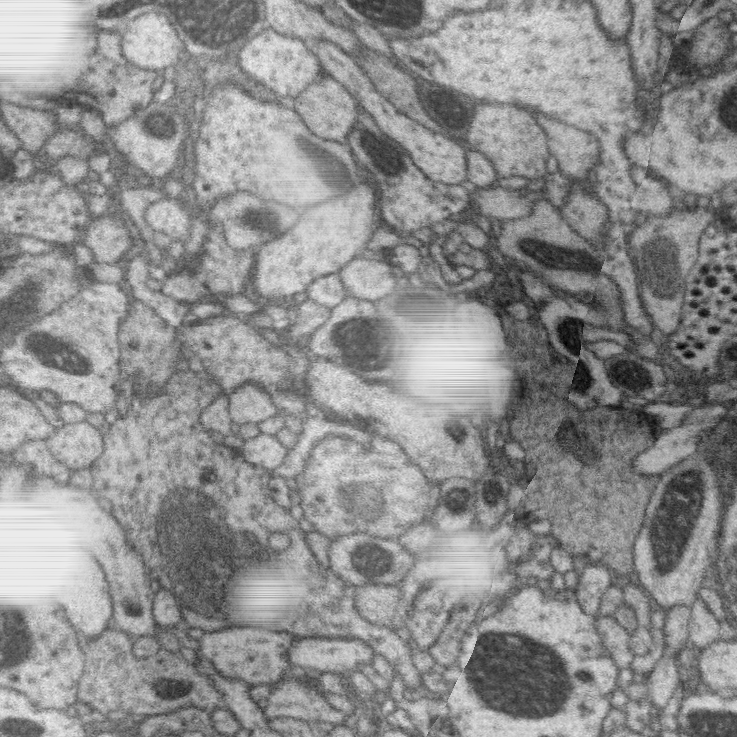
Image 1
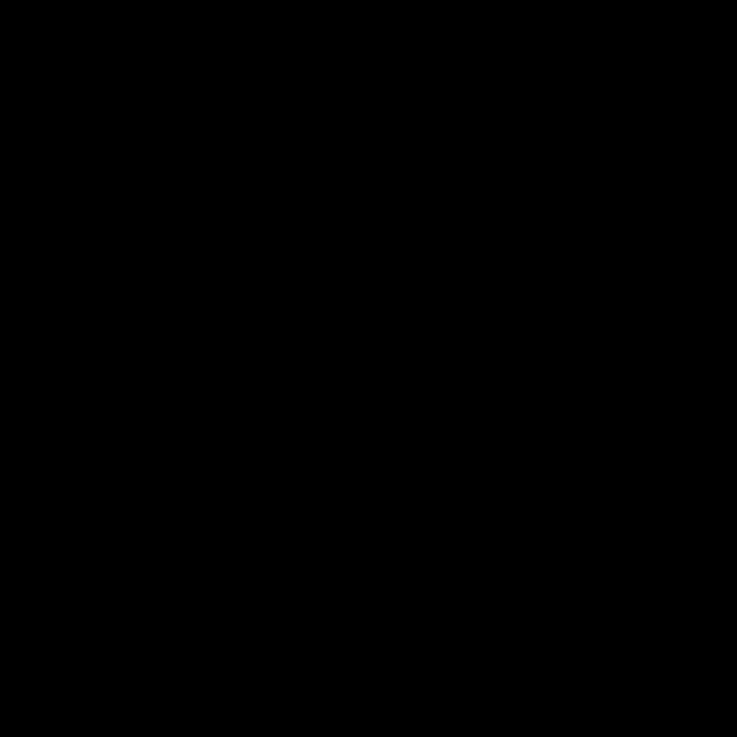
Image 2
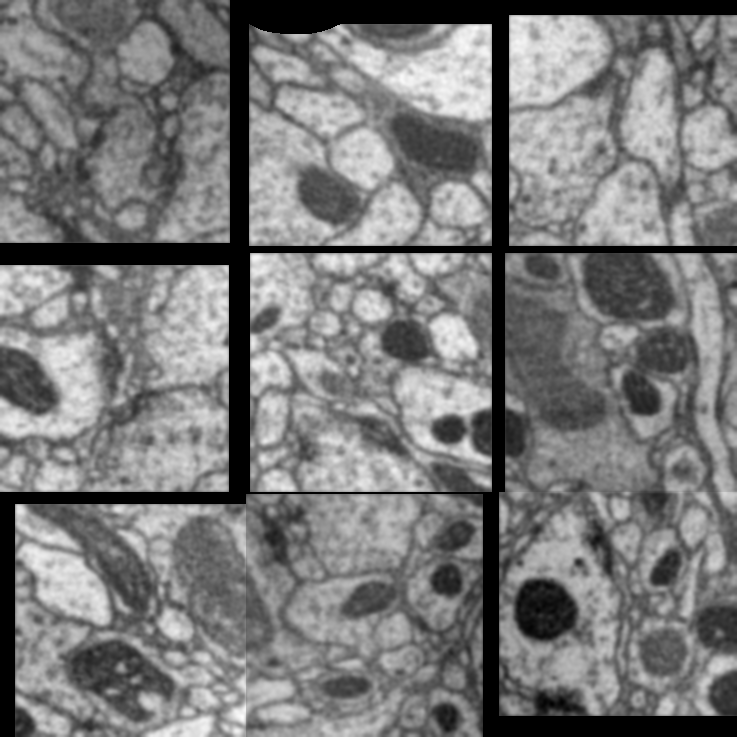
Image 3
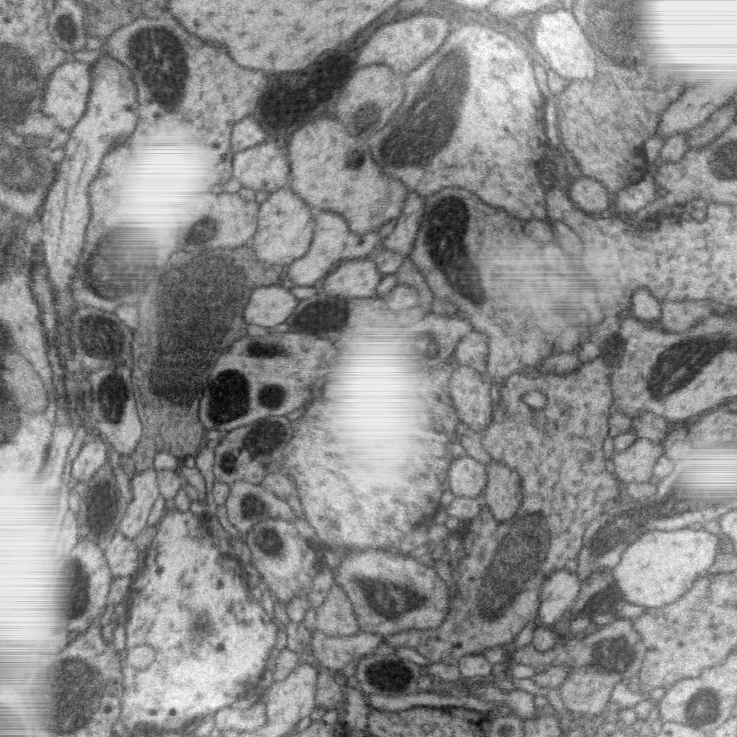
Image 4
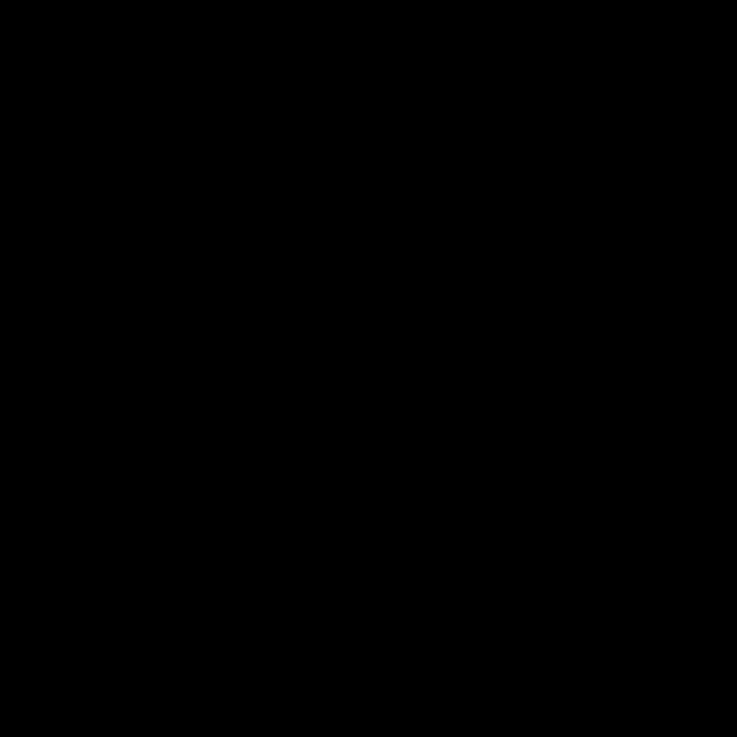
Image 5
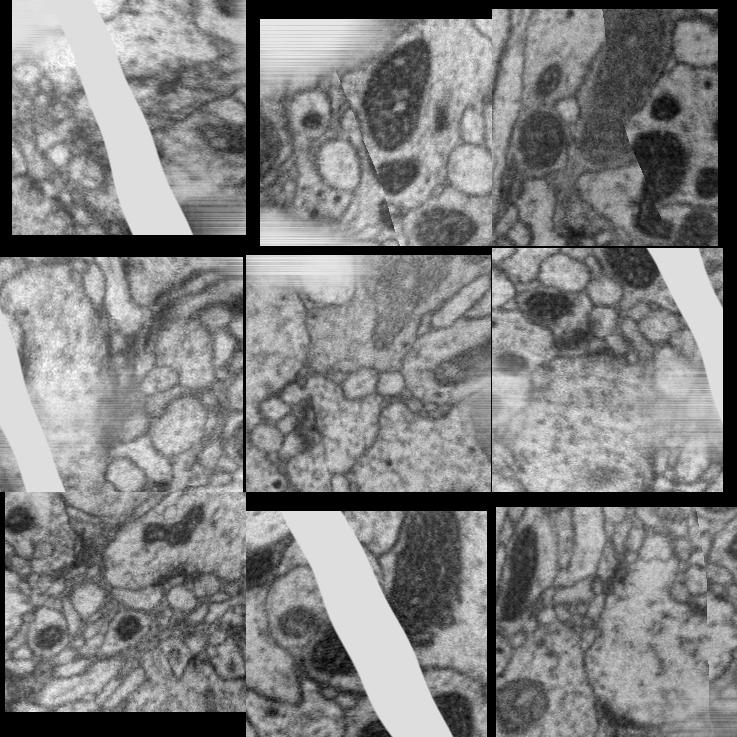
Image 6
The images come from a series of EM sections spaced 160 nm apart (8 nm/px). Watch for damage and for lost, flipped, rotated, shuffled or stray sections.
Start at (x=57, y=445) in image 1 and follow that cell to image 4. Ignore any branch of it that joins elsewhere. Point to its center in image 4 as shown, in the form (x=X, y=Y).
(x=635, y=464)

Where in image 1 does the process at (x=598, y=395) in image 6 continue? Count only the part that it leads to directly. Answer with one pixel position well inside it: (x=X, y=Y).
(x=353, y=486)

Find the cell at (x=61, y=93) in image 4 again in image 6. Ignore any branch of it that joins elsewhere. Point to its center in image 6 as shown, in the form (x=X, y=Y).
(x=339, y=164)

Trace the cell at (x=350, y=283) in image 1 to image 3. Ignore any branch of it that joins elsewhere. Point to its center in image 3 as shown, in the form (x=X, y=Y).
(x=370, y=305)

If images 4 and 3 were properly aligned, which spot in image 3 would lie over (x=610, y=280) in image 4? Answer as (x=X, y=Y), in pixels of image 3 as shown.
(x=108, y=302)

